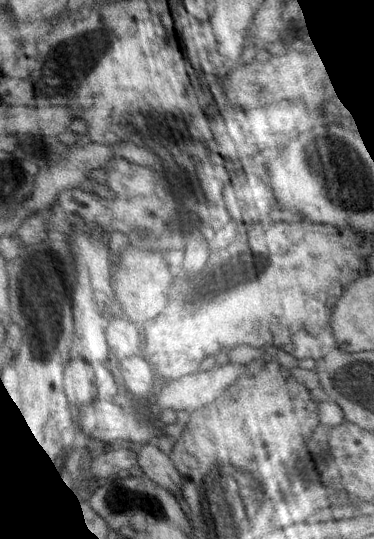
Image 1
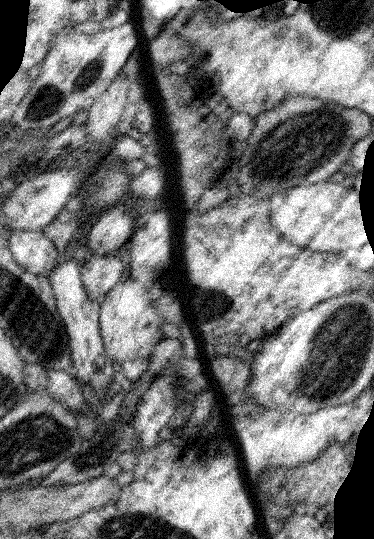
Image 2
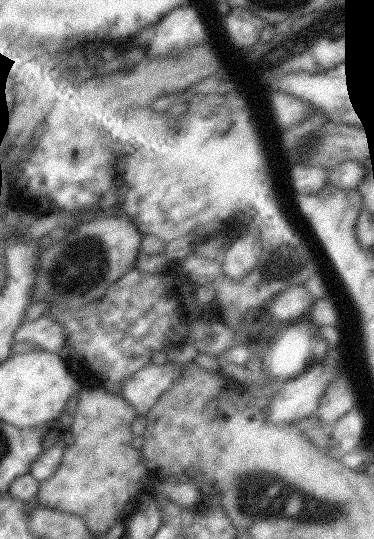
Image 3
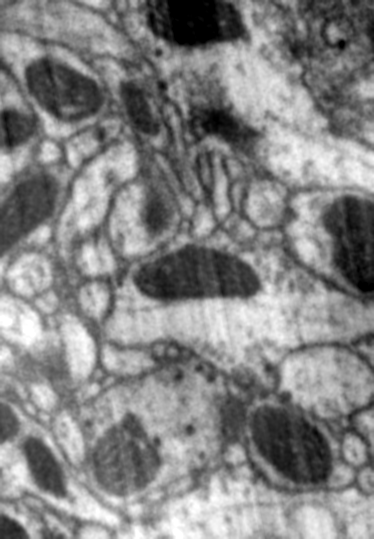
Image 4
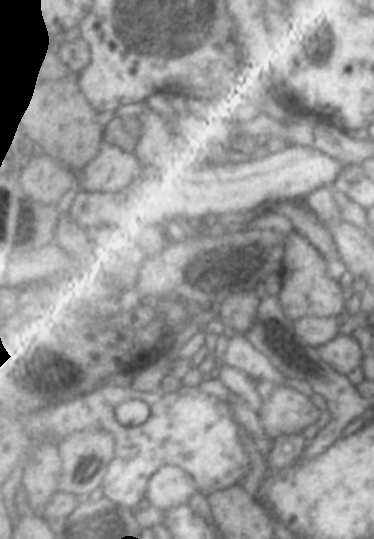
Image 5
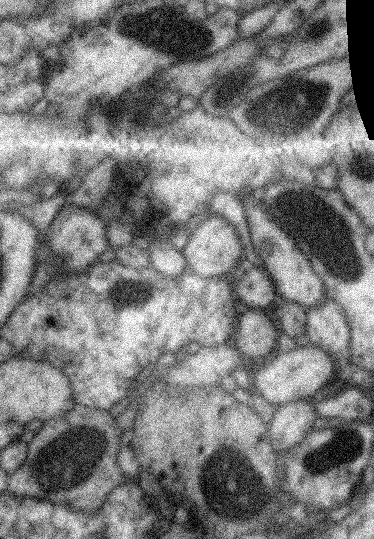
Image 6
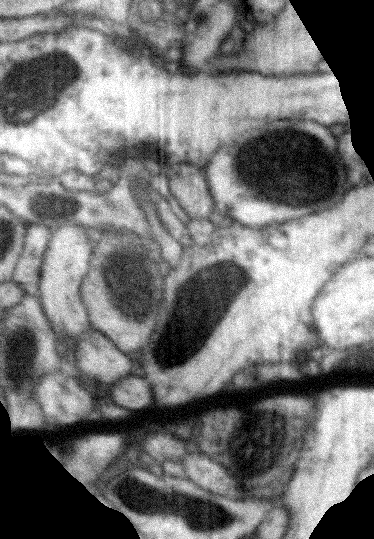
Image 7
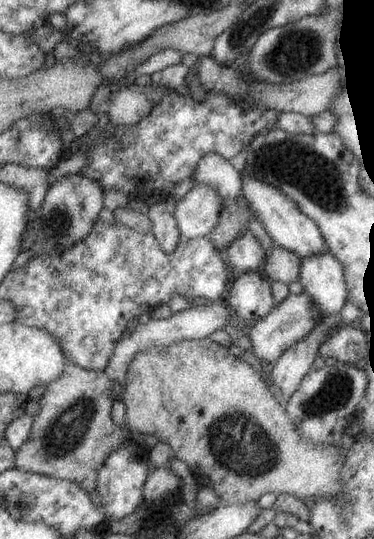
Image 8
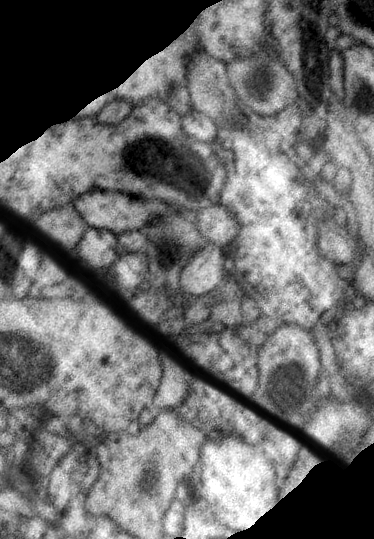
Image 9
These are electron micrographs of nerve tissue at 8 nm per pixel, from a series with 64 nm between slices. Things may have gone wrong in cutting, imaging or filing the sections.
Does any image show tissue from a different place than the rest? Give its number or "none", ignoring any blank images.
5

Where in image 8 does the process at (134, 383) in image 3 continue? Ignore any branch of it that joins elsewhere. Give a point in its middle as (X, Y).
(197, 323)

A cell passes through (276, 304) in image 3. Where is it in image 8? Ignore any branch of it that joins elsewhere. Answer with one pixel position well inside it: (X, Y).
(246, 255)

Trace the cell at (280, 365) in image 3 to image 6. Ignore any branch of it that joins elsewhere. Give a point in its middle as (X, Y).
(257, 336)

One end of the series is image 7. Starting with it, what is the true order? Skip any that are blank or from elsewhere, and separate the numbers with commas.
7, 4, 2, 1, 6, 8, 9, 3

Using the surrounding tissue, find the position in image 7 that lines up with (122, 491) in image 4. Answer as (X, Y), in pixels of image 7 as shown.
(272, 467)

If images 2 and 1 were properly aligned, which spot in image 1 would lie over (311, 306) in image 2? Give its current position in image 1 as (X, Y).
(325, 226)

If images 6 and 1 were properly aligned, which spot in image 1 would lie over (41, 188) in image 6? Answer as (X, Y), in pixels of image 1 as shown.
(258, 149)

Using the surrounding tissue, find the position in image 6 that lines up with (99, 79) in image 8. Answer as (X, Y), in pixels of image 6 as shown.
(88, 120)

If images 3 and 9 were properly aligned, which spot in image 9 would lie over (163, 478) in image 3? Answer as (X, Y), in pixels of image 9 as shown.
(92, 433)

